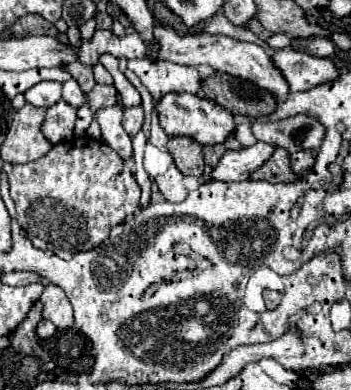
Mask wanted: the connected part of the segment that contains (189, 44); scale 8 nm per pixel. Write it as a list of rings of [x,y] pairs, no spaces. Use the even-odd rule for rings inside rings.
[[[155,26],[155,38],[159,40],[159,60],[189,64],[189,66],[207,64],[217,72],[225,72],[225,74],[237,76],[241,80],[255,82],[259,88],[273,92],[279,102],[283,102],[289,94],[287,80],[283,80],[283,74],[279,72],[279,68],[275,68],[275,62],[271,60],[271,56],[257,44],[239,42],[239,40],[233,40],[227,36],[211,36],[211,34],[179,36],[175,30],[165,28],[165,26]]]

